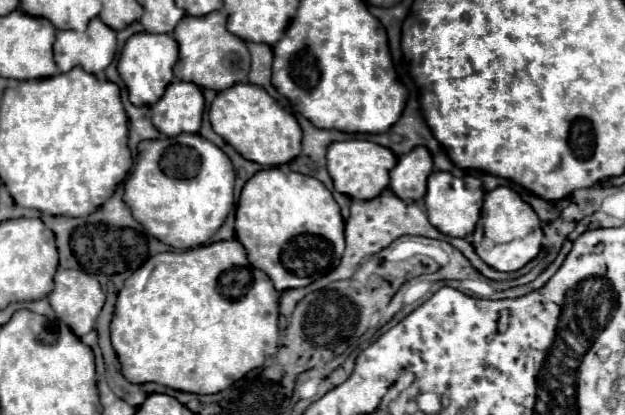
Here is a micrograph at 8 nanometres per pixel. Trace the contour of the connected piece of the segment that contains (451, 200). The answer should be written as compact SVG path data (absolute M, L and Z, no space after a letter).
M435 171L429 175L427 195L425 195L425 209L427 209L429 223L435 229L439 229L443 235L467 237L473 233L473 229L477 225L483 197L485 197L485 189L483 189L483 183L479 177L475 177L475 175L455 177L453 173Z

